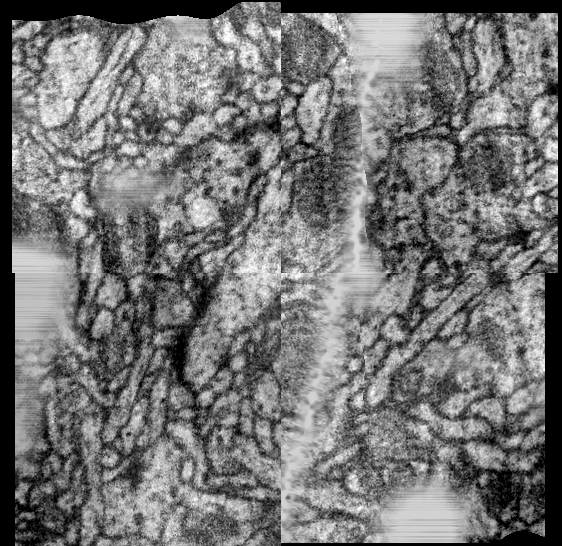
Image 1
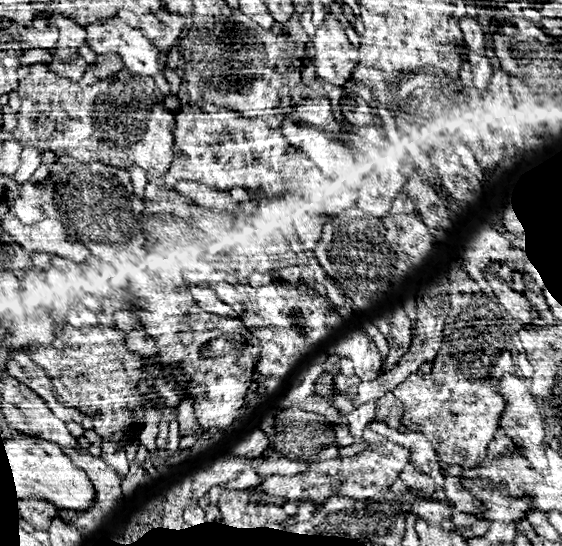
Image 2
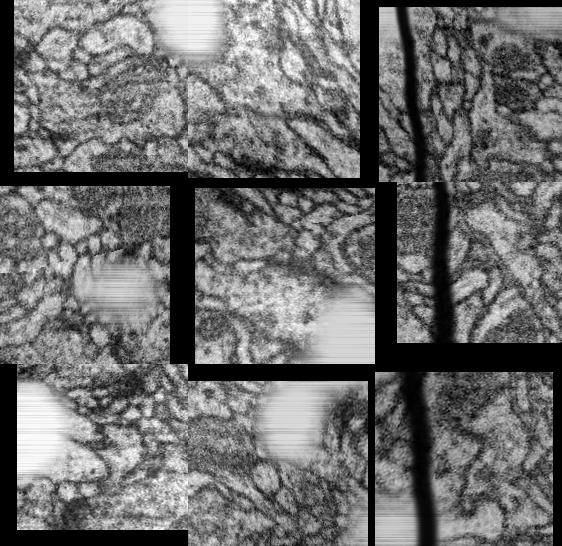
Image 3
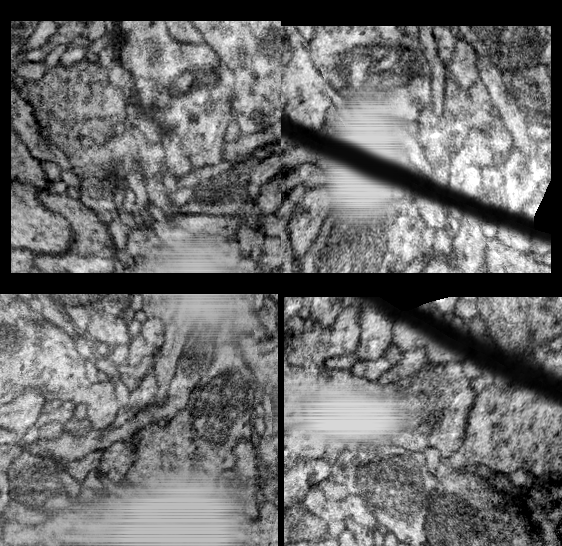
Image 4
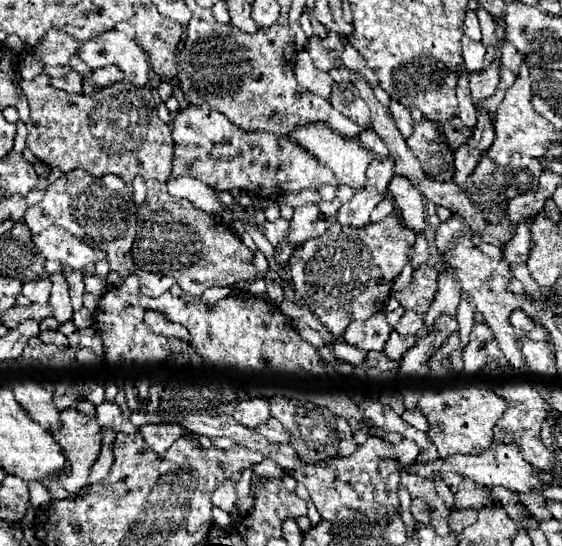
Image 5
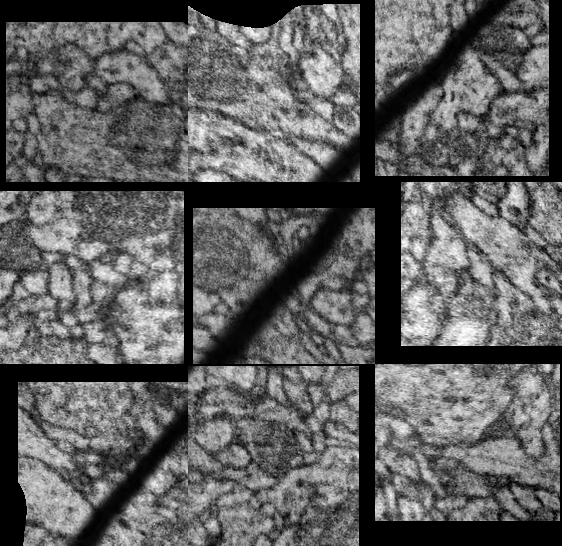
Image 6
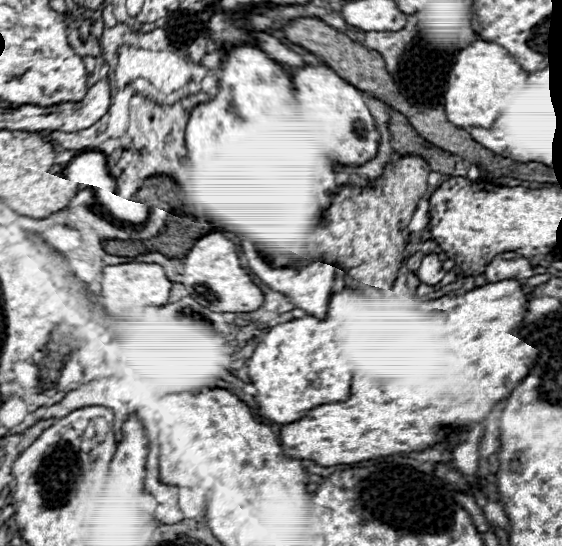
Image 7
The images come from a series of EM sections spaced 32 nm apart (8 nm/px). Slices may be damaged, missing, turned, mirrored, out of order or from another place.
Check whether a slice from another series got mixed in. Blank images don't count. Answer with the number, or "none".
7

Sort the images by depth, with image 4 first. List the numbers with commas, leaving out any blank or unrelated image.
4, 2, 6, 5, 3, 1

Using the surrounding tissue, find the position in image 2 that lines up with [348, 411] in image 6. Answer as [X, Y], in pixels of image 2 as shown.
[393, 405]

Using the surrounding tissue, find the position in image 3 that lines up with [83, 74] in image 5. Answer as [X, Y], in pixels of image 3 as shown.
[89, 62]

